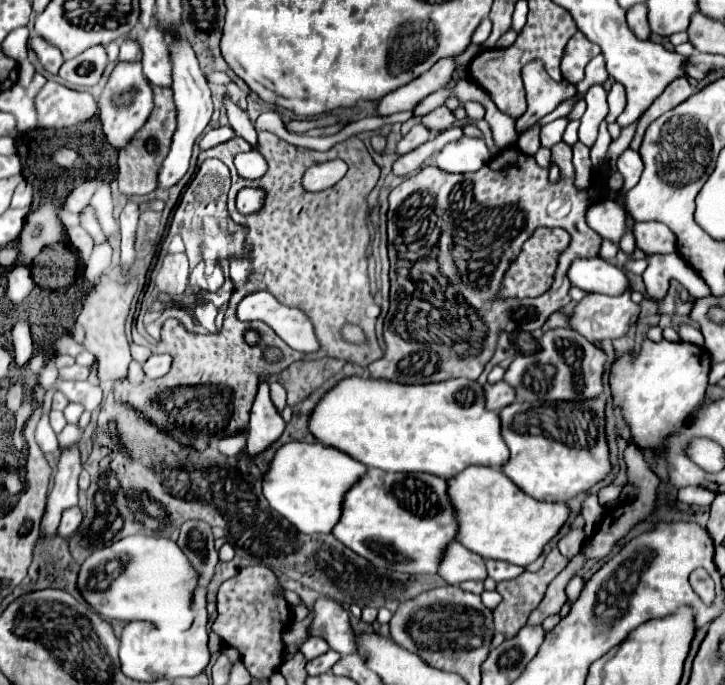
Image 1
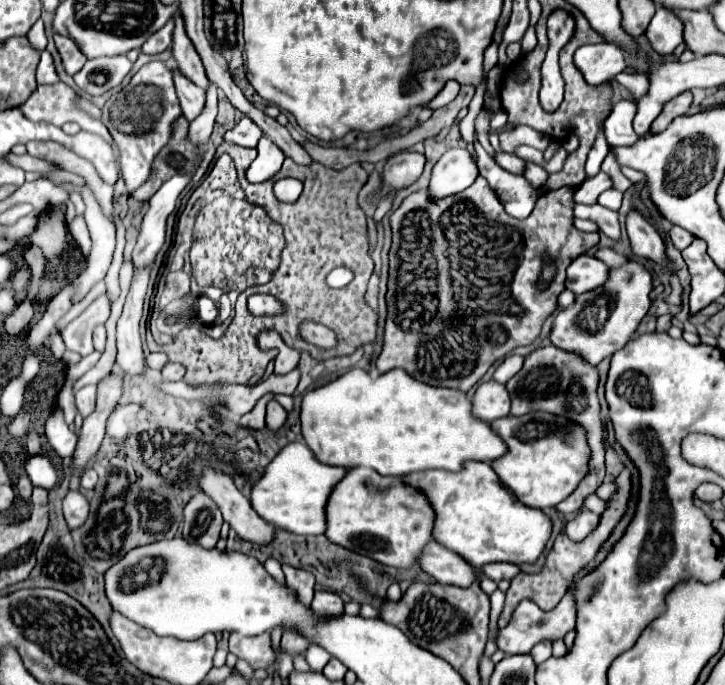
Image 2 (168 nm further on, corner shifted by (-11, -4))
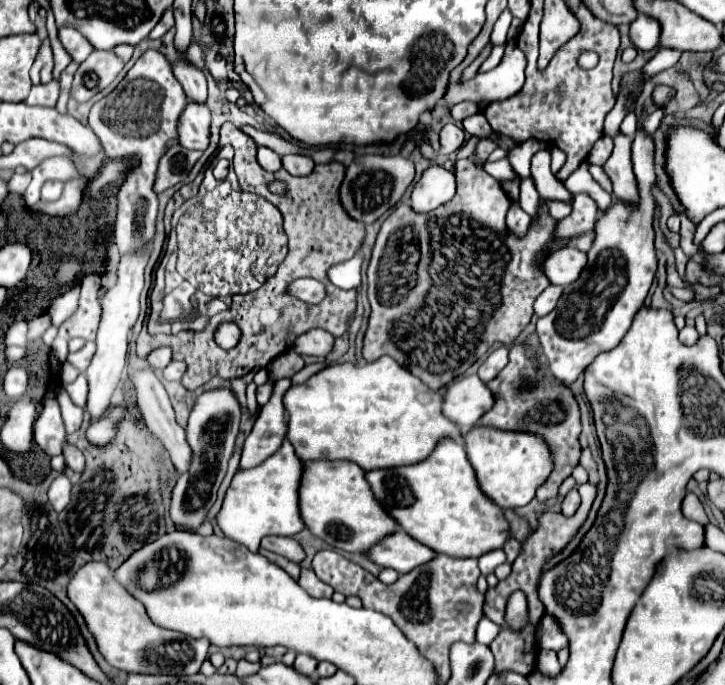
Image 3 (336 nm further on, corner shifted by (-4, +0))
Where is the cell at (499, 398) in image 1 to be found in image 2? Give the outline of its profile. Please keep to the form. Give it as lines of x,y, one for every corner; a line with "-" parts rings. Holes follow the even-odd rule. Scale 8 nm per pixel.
495,380
481,382
471,398
471,404
473,404
473,410
471,410
473,416
477,420
485,420
487,424
507,416
511,408
507,388

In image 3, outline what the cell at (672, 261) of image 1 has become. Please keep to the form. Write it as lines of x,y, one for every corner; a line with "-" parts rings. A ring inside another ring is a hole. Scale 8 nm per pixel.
618,132
614,138
614,152
604,164
604,172
614,184
614,196
624,204
636,204
638,182
632,172
632,138

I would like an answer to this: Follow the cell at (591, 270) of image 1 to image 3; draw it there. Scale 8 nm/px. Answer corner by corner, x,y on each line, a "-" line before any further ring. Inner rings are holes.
564,246
552,252
544,260
544,270
548,272
548,280
558,286
568,286
580,278
586,268
586,254
574,246

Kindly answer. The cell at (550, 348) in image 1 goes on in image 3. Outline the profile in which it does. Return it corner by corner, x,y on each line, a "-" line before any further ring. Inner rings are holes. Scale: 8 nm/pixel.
514,344
510,348
508,366
504,368
504,372
500,372
500,376
496,376
496,380
488,382
488,388
496,396
496,404
494,404
492,412
486,412
480,418
478,424
494,424
494,428
536,432
536,434
544,436
544,440
548,440
548,444
552,444
552,450
556,456
556,468
554,468
552,476
548,478
548,482
544,486
540,486
540,490
536,492
538,502
546,502
546,500
558,496
560,484
568,476
572,476
572,470
580,462
582,446
580,446
578,438
582,432
582,424
580,424
580,408
578,408
578,402
576,402
570,386
564,384
564,390
560,390
556,378
548,370
542,350
538,348
534,352
534,356
528,356
528,350
530,348
524,344
-
558,390
562,392
562,400
558,400

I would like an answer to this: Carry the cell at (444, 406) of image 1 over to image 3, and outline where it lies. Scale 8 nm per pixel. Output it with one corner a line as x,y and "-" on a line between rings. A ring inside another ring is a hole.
384,356
372,364
356,366
350,362
332,364
304,384
288,388
284,408
288,410
288,440
296,448
300,460
350,460
364,470
398,468
426,460
440,440
464,438
464,432
442,414
444,398
430,390
420,378
402,368
394,358

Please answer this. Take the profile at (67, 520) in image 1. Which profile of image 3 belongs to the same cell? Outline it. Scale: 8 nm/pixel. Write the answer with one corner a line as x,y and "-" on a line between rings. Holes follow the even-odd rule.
66,474
58,476
52,482
52,486
48,490
48,498
50,498
50,504
54,506
56,512
62,512
68,506
70,498
72,498
72,484
70,484
70,480
68,480

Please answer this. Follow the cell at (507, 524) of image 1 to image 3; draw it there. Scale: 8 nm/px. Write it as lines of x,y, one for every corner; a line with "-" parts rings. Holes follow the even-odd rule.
442,440
432,456
420,464
372,470
366,476
380,504
388,506
388,512
402,530
422,544
432,546
438,554
480,558
486,552
504,548
510,540
510,524
504,518
504,510
480,490
466,448
456,440

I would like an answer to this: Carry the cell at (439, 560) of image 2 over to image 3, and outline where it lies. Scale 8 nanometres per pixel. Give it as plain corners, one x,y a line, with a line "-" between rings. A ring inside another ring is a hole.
398,530
392,536
386,536
384,542
376,544
376,548
372,548
372,552
366,556
380,566
394,568
396,572
406,574
406,572
412,572
414,568
434,560
436,552
432,548
420,544
418,540
414,540
404,530

